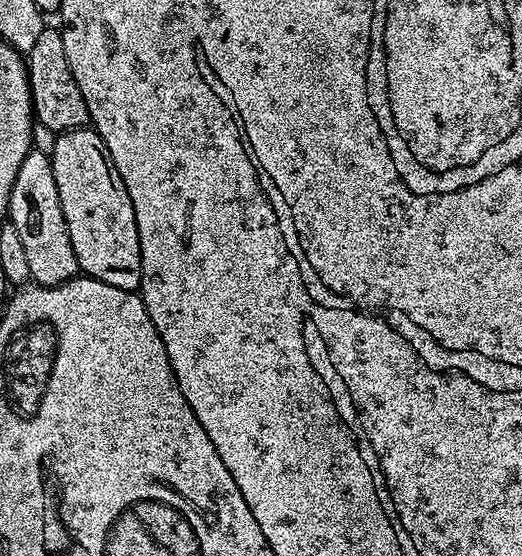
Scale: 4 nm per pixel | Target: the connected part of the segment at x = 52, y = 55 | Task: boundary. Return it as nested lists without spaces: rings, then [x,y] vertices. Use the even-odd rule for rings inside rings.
[[[52,24],[45,25],[44,31],[34,40],[34,48],[26,56],[28,78],[32,83],[32,101],[34,118],[57,136],[71,130],[82,130],[89,125],[86,100],[82,100],[82,91],[74,84],[74,72],[70,72],[70,63],[66,61],[64,35]]]

